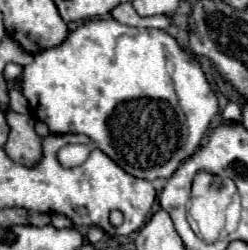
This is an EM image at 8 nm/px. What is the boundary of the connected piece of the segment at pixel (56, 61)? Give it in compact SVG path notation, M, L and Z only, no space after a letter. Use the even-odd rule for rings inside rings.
M112 17L90 19L70 31L60 45L36 53L34 61L22 71L22 93L28 99L32 115L38 121L44 121L52 133L88 135L92 143L126 173L148 181L170 177L186 157L198 151L210 121L218 111L218 99L214 97L198 59L186 53L174 37L162 29L128 27Z

